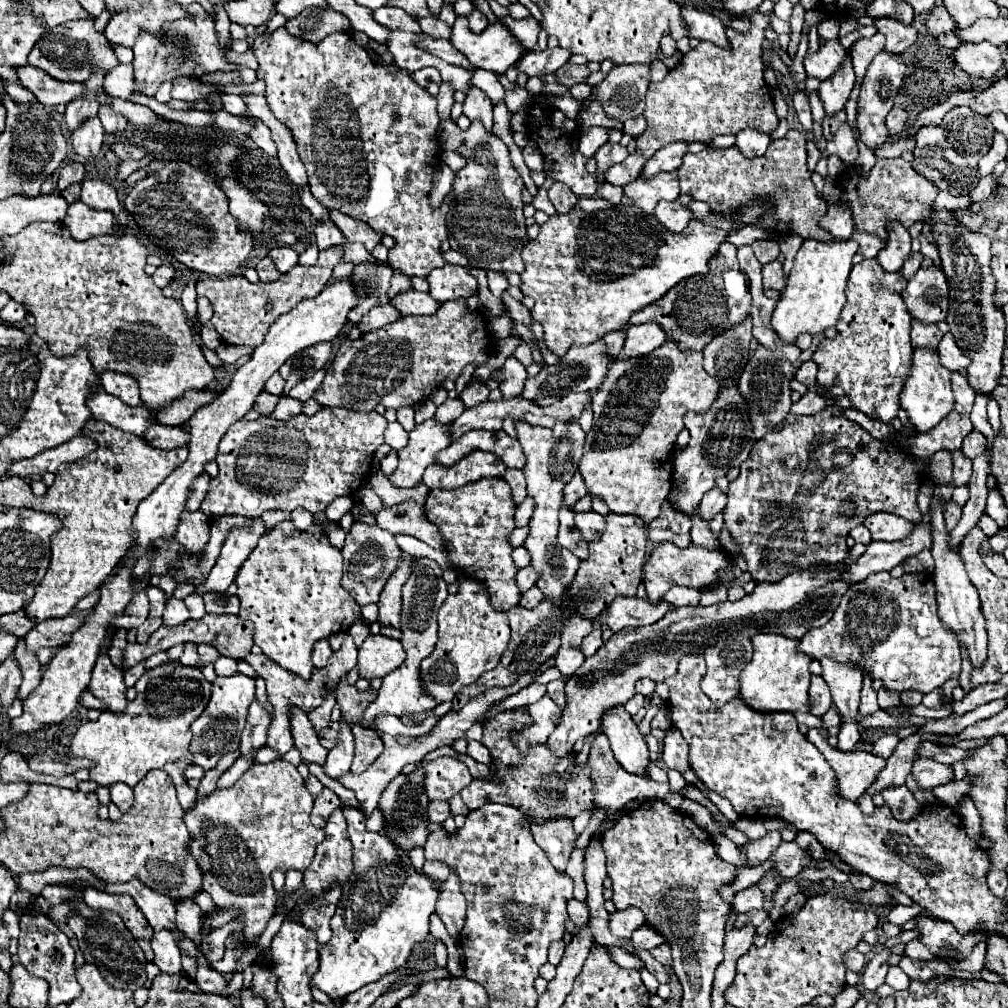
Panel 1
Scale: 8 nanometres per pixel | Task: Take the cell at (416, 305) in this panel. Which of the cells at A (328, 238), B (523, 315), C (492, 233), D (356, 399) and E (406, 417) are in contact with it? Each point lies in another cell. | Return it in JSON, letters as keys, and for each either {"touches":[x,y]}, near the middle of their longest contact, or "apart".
{"A":"apart","B":"apart","C":"apart","D":{"touches":[422,315]},"E":"apart"}

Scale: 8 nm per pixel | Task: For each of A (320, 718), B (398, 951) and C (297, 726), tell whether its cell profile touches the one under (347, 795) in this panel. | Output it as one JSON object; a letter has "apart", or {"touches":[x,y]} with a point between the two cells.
{"A":"apart","B":{"touches":[354,807]},"C":{"touches":[315,763]}}

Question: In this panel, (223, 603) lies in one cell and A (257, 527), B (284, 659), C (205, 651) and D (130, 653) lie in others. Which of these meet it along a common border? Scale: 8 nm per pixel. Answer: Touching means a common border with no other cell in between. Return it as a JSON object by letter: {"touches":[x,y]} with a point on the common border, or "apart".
{"A":{"touches":[214,591]},"B":{"touches":[240,602]},"C":"apart","D":{"touches":[222,614]}}

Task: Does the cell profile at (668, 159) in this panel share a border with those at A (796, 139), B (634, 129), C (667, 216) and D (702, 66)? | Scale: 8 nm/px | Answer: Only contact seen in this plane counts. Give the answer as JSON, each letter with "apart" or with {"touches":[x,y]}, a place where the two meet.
{"A":{"touches":[682,161]},"B":"apart","C":"apart","D":{"touches":[661,148]}}

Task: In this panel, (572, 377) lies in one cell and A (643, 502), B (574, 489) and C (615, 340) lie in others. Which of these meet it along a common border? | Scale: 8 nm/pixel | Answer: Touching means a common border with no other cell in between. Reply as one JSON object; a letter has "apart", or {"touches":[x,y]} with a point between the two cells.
{"A":{"touches":[605,376]},"B":"apart","C":{"touches":[607,348]}}

